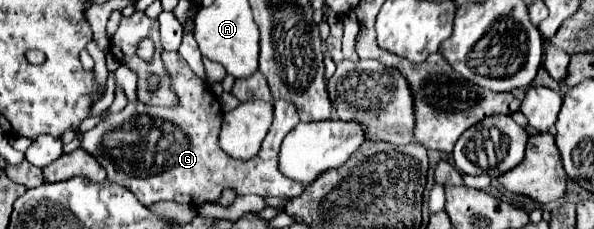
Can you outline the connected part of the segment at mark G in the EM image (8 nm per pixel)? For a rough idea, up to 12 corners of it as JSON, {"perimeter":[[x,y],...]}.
{"perimeter":[[179,53],[177,109],[139,101],[83,135],[143,203],[297,197],[279,147],[300,122],[275,101],[249,161],[217,145],[223,111]]}

